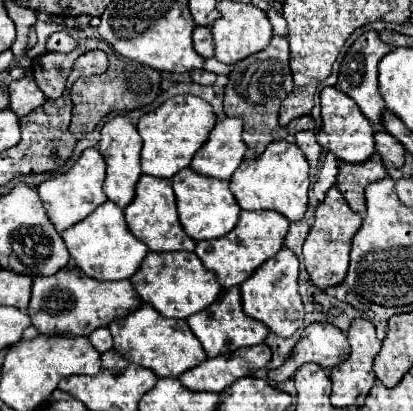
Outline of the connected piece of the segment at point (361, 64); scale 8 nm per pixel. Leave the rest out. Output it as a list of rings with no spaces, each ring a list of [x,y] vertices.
[[[370,30],[370,32],[364,32],[362,36],[358,36],[358,40],[350,46],[350,50],[346,52],[346,56],[342,60],[342,66],[340,66],[340,74],[338,74],[340,90],[344,94],[348,94],[358,104],[362,114],[366,118],[370,118],[372,122],[380,122],[380,112],[384,112],[384,100],[380,100],[378,88],[376,88],[376,80],[378,80],[376,66],[378,66],[380,58],[386,56],[390,50],[392,48],[380,40],[378,32]]]

